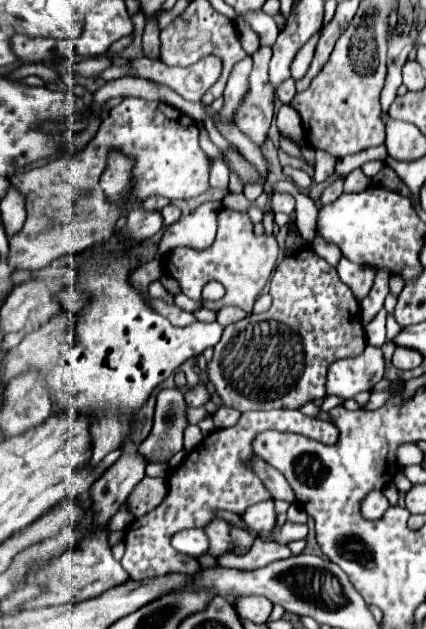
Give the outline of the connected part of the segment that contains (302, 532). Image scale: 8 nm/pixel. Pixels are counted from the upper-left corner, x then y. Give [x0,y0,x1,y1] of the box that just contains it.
[279,523,308,543]

